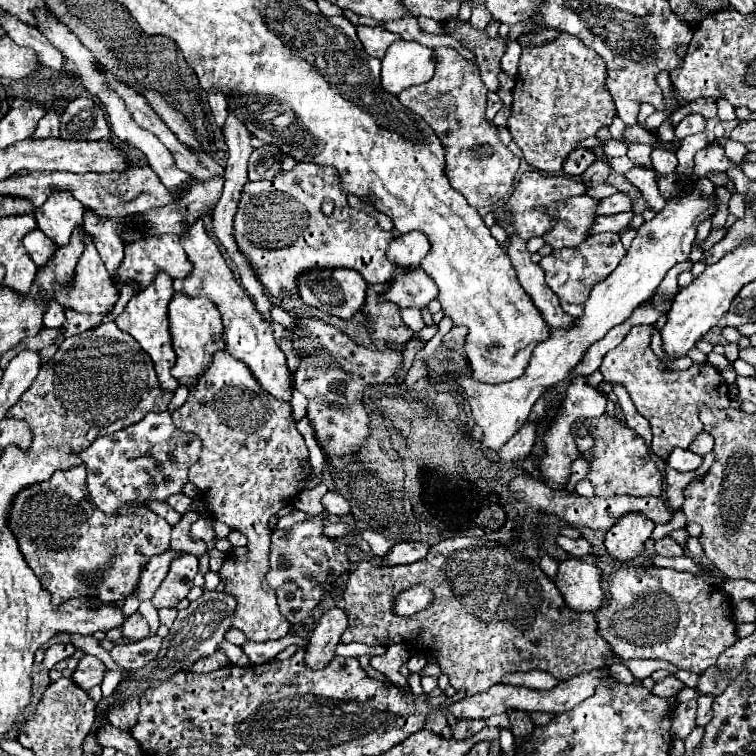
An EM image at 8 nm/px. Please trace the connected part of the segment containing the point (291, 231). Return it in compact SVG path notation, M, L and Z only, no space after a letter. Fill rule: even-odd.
M299 162L291 172L277 174L275 180L259 180L247 182L243 188L243 196L239 202L239 210L235 214L235 240L239 250L253 262L257 270L259 282L265 286L267 294L273 298L291 296L297 292L295 278L309 268L353 268L357 270L367 284L389 282L393 264L385 258L387 246L393 240L391 232L381 230L377 220L361 210L353 210L347 204L345 192L341 190L341 178L335 168L331 166L317 166L309 162ZM325 200L333 202L333 214L325 216L321 204Z

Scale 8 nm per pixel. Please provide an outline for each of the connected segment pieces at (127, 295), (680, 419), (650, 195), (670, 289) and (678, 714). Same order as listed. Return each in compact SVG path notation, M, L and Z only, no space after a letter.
M119 284L119 300L117 300L117 304L115 304L115 310L113 313L107 315L103 322L109 322L109 320L115 320L115 318L119 315L119 312L123 312L123 308L125 308L125 304L137 294L139 290L135 290L133 286L129 286L129 284Z
M633 326L625 340L605 354L599 370L603 382L623 384L629 392L637 412L645 416L653 430L651 450L661 460L671 454L673 448L687 448L697 434L703 430L699 420L699 408L703 406L729 406L729 384L709 362L693 362L691 368L683 371L661 370L659 358L649 348L651 326Z
M635 166L635 168L631 168L631 170L625 172L625 178L643 194L643 200L647 202L647 208L659 212L665 206L665 198L659 194L657 182L655 182L651 170Z
M683 262L683 264L673 266L673 268L667 272L667 276L663 278L663 282L661 282L661 286L657 288L657 292L661 292L661 294L673 294L673 292L677 292L677 288L679 288L679 284L677 284L677 276L679 276L679 272L689 270L689 268L691 268L689 262Z
M689 700L675 708L673 726L671 726L671 734L675 738L685 740L691 734L691 730L695 728L695 712L697 712L697 700Z

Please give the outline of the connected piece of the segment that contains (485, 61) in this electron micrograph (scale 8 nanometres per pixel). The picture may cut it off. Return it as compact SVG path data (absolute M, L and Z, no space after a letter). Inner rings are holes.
M449 18L445 22L439 22L445 30L445 34L459 40L469 52L475 54L475 62L481 70L481 80L487 86L487 90L497 92L499 90L499 60L505 54L507 42L497 36L491 38L485 30L477 30L471 24L461 24L459 18Z

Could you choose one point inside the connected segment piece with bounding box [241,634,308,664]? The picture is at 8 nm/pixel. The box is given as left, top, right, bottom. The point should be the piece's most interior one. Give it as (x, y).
(259, 652)

